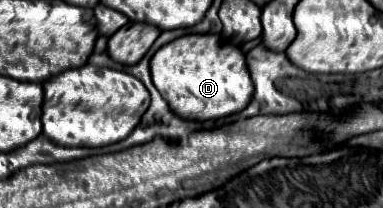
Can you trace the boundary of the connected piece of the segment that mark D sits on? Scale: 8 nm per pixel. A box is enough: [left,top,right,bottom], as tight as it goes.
[150,33,254,121]

